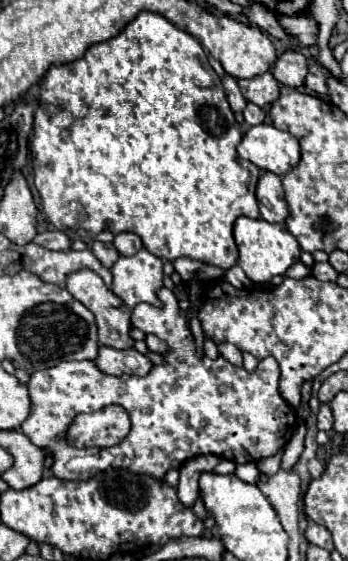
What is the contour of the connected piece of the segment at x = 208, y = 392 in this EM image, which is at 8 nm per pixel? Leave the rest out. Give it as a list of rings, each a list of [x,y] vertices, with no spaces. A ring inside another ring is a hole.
[[[160,288],[160,302],[164,308],[152,308],[150,304],[138,304],[132,312],[132,326],[140,328],[146,334],[156,334],[160,340],[168,344],[168,352],[162,354],[164,364],[154,364],[146,376],[130,376],[128,380],[120,380],[118,376],[102,374],[92,360],[80,360],[80,362],[64,362],[56,368],[48,368],[44,372],[34,372],[28,390],[32,396],[32,416],[22,424],[22,432],[40,448],[46,448],[52,454],[52,474],[60,476],[62,480],[76,480],[82,474],[72,472],[66,468],[68,460],[74,456],[84,456],[84,448],[76,448],[70,442],[66,442],[66,432],[70,423],[82,412],[96,412],[110,404],[120,404],[126,408],[132,420],[132,430],[126,436],[126,440],[114,448],[110,448],[110,454],[114,456],[116,468],[128,468],[130,472],[144,472],[148,476],[164,478],[168,470],[180,468],[186,460],[192,460],[194,456],[214,454],[224,460],[232,460],[236,464],[244,462],[258,462],[262,458],[274,456],[280,448],[288,444],[292,434],[298,426],[298,416],[292,410],[292,406],[282,398],[278,390],[278,378],[280,368],[272,356],[266,356],[258,362],[254,372],[246,372],[242,366],[230,364],[226,358],[208,358],[206,354],[196,354],[196,342],[192,336],[192,330],[188,326],[188,318],[180,312],[178,300],[168,288]]]

